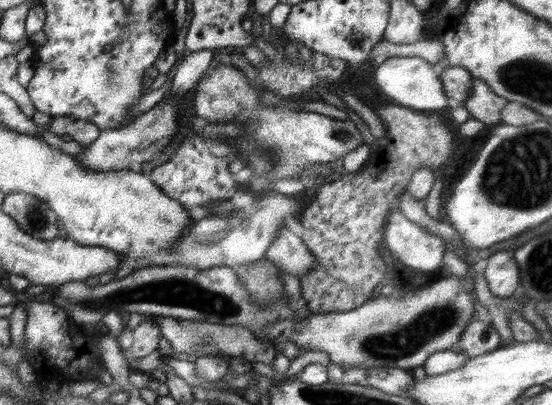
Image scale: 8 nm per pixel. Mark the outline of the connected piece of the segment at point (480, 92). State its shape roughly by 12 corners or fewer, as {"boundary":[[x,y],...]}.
{"boundary":[[481,78],[461,102],[473,119],[501,122],[507,100]]}

